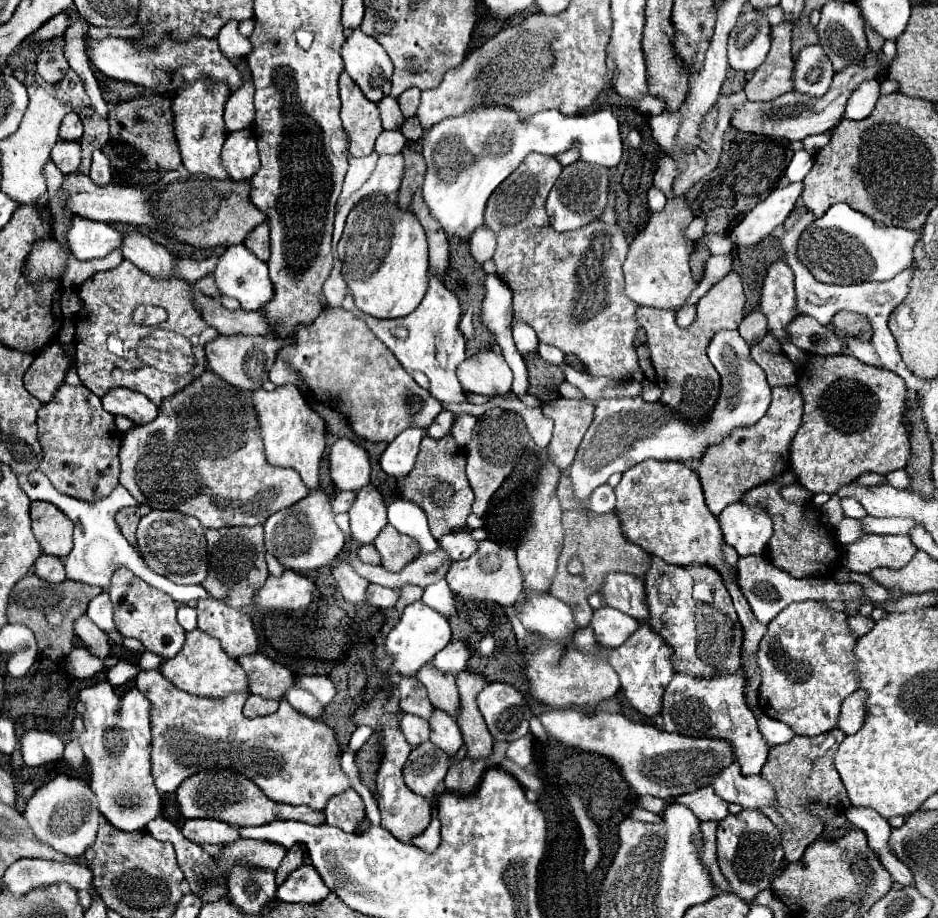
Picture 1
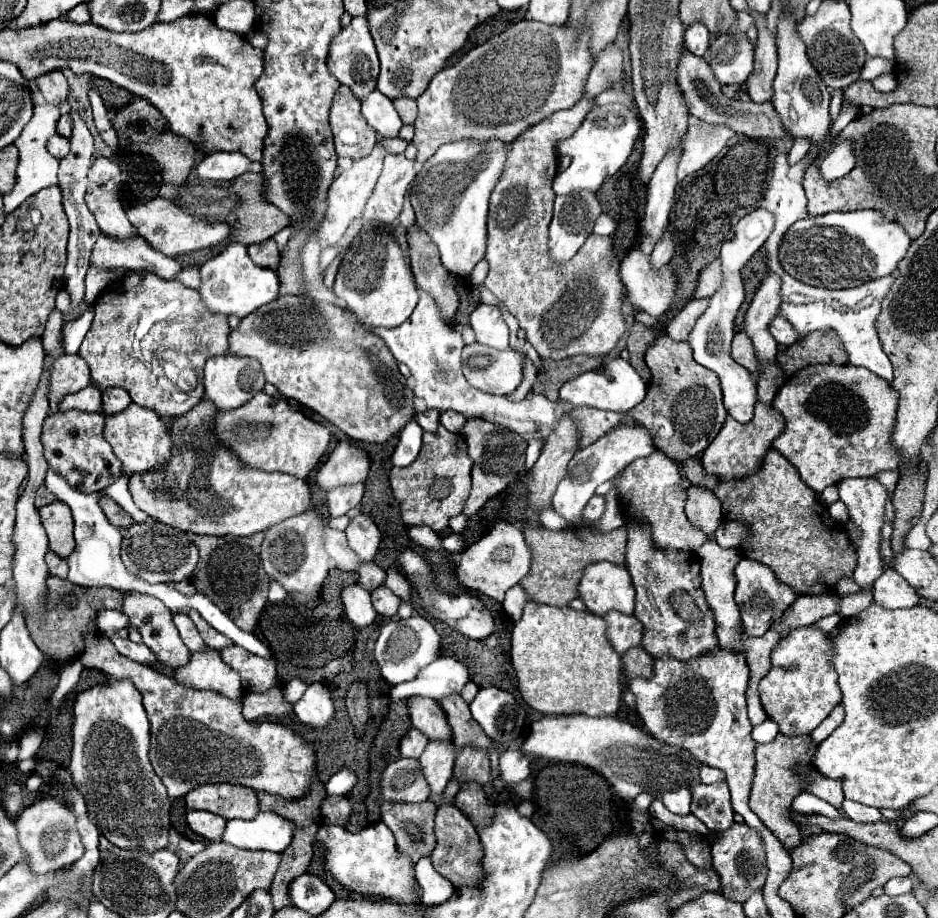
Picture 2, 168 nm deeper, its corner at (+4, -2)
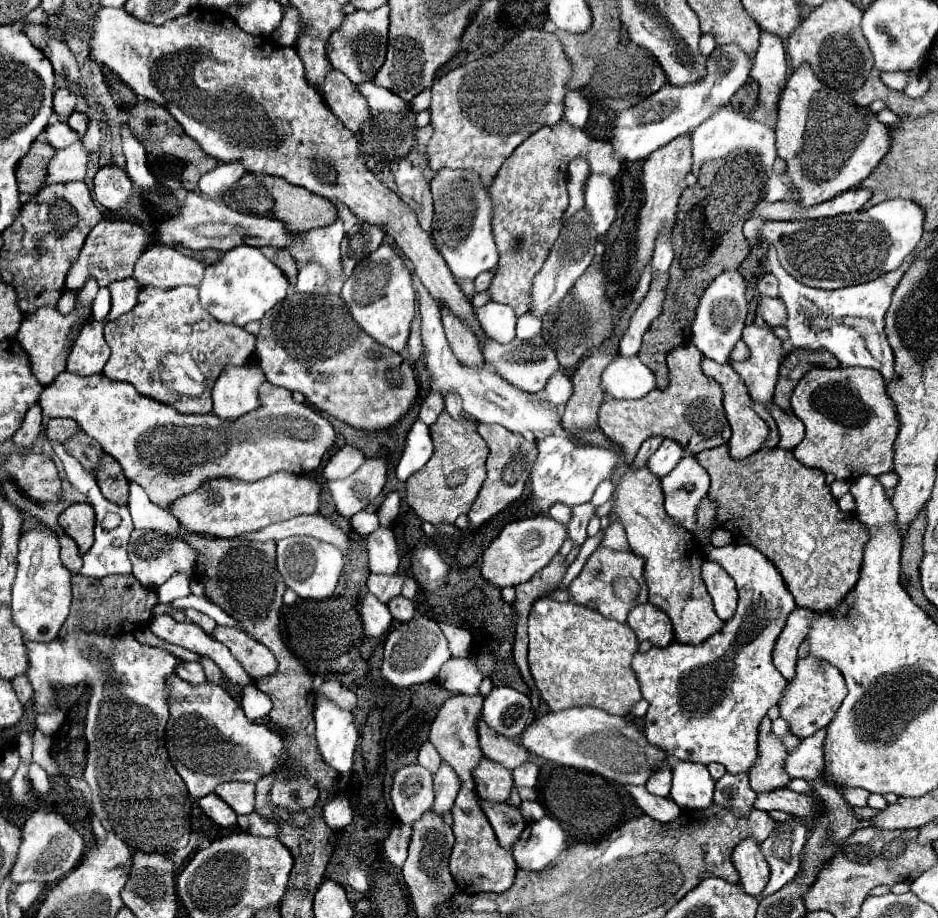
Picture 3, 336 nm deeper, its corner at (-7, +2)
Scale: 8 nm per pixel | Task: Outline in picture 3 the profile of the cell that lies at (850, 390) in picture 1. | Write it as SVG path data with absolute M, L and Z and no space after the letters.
M815 367L803 375L791 395L791 409L805 425L803 441L793 449L797 461L807 467L817 467L833 473L835 479L853 481L861 475L881 475L893 471L893 441L897 437L899 421L893 399L887 395L887 385L881 373L865 367Z

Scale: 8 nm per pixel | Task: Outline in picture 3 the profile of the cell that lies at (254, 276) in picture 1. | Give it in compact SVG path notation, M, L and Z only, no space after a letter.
M239 245L237 249L227 251L221 261L205 269L205 277L199 287L199 299L217 321L243 327L249 321L259 321L265 311L283 301L287 287L287 277L257 247Z

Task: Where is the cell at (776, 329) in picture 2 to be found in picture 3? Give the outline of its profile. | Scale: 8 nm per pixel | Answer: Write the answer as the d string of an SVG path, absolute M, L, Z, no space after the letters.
M763 297L763 301L757 305L757 311L763 315L765 323L769 323L771 327L781 327L787 321L787 309L781 299Z

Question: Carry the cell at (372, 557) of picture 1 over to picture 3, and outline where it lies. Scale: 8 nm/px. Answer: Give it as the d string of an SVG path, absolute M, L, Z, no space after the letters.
M371 573L367 579L367 589L387 603L391 597L399 595L403 587L403 577L401 575L383 575L383 573Z

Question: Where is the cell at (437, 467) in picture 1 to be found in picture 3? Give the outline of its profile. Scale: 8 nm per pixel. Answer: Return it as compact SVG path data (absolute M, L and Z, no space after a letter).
M443 411L429 429L435 443L435 453L427 465L407 479L405 499L421 521L427 521L435 527L453 525L459 515L469 513L485 481L485 461L489 449L477 433L477 423L471 419L453 419L447 411Z

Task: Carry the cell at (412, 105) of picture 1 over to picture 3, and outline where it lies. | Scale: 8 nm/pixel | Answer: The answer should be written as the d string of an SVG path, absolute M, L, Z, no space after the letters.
M425 89L425 91L419 93L417 97L413 97L413 101L411 101L411 109L413 109L413 113L419 113L419 111L429 109L429 103L431 103L431 91Z

